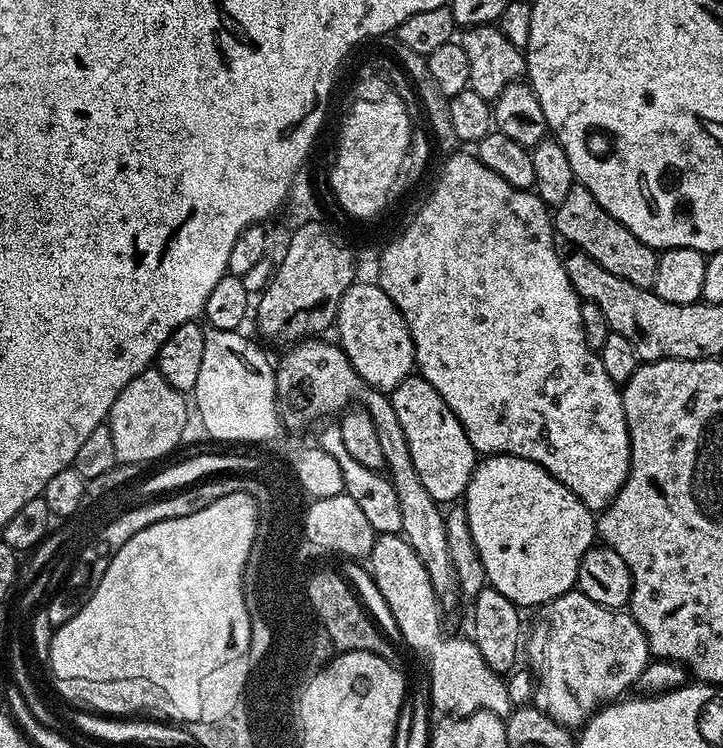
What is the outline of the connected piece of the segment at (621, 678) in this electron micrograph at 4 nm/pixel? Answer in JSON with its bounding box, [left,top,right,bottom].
[526,590,650,729]

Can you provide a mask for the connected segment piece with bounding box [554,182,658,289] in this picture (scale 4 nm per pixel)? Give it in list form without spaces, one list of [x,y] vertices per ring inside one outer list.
[[[573,184],[570,194],[566,194],[566,198],[555,208],[554,228],[561,237],[564,235],[572,243],[573,249],[594,258],[594,262],[598,262],[600,268],[605,268],[610,274],[634,286],[651,289],[654,274],[658,274],[657,249],[643,244],[629,228],[622,226],[622,222],[618,222],[606,210],[602,210],[594,194],[590,194],[590,190],[586,190],[583,184]]]

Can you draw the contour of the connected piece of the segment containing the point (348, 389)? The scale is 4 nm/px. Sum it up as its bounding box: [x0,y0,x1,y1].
[275,338,458,609]

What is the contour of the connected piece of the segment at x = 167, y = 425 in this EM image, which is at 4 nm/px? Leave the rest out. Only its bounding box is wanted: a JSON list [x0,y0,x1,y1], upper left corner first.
[107,366,190,466]

